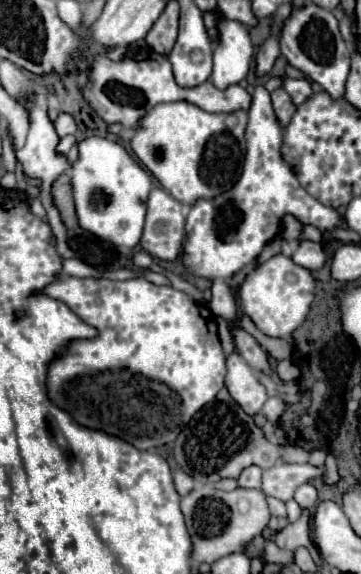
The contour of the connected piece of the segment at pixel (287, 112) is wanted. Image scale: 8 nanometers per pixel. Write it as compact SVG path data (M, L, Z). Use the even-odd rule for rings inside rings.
M279 87L271 93L271 101L273 101L273 111L275 111L275 117L277 117L279 125L287 127L291 123L291 117L295 115L297 105L291 101L289 93L283 87Z

